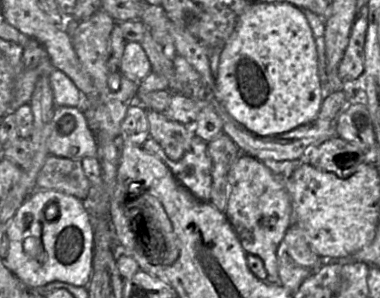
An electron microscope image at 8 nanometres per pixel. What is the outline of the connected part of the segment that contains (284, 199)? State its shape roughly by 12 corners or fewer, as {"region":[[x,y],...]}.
{"region":[[240,153],[225,215],[247,254],[278,282],[293,222],[284,179]]}

